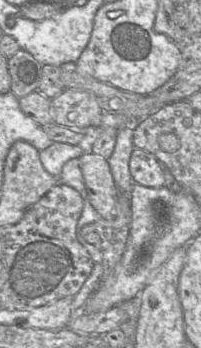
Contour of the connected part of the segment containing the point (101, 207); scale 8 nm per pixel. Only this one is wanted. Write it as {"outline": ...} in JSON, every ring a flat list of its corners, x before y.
{"outline":[[88,150,79,157,79,164,88,201,103,219,113,219,119,191,113,180,108,160]]}

